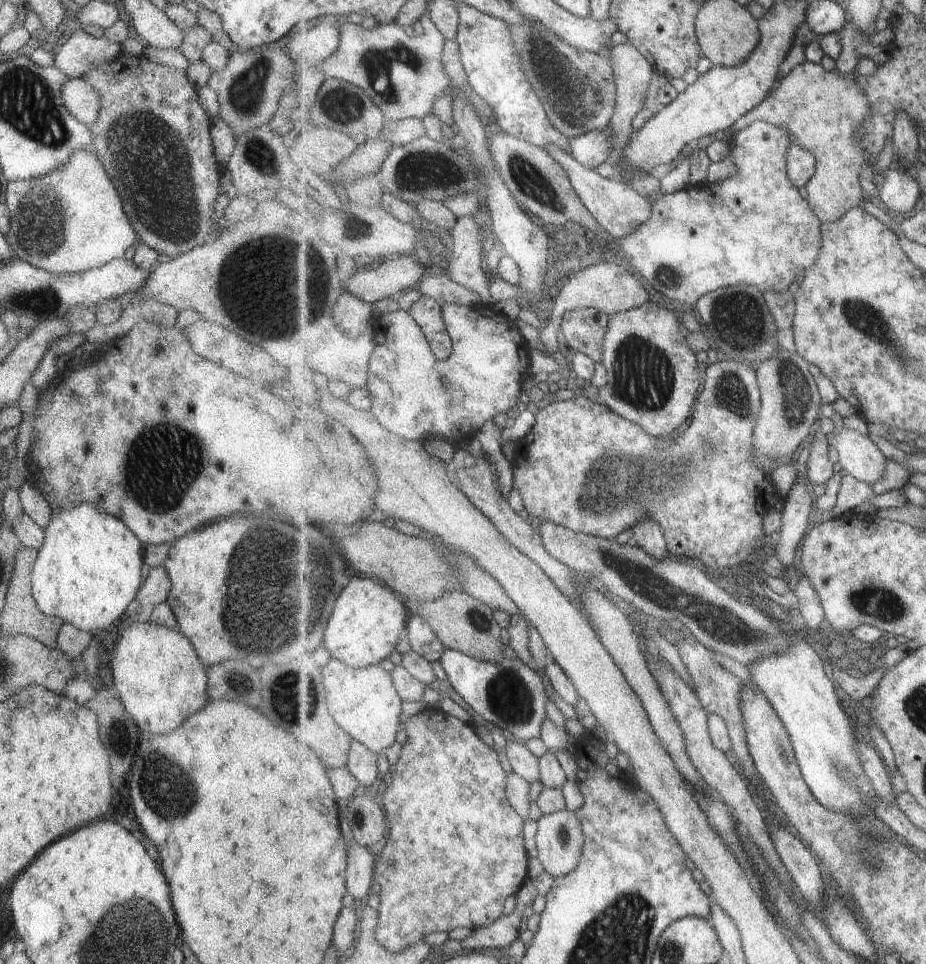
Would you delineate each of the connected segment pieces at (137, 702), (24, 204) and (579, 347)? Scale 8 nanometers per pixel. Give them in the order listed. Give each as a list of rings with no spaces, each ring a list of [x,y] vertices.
[[[134,620],[114,642],[114,688],[125,712],[134,720],[142,736],[167,734],[204,707],[209,700],[205,668],[193,645],[177,628],[153,624],[149,620]]]
[[[75,149],[65,164],[61,164],[61,168],[55,168],[45,176],[9,182],[5,186],[3,201],[9,219],[9,230],[4,237],[12,257],[50,273],[78,273],[91,267],[100,267],[114,258],[123,257],[123,252],[137,242],[136,232],[123,212],[118,192],[113,190],[113,184],[103,172],[101,162],[89,149]]]
[[[575,309],[564,313],[560,329],[569,347],[601,363],[609,321],[610,315],[599,309]]]

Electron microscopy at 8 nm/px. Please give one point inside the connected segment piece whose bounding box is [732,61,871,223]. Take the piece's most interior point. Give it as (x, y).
(822, 110)

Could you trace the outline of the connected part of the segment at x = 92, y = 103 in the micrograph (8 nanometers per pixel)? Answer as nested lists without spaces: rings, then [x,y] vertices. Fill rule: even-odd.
[[[83,77],[67,78],[60,91],[65,108],[79,122],[91,126],[97,120],[100,96]]]

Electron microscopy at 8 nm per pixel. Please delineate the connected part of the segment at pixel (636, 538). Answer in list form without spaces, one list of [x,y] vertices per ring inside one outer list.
[[[648,519],[637,523],[631,530],[631,542],[644,548],[649,557],[657,561],[669,560],[668,544],[661,525],[655,520]]]

